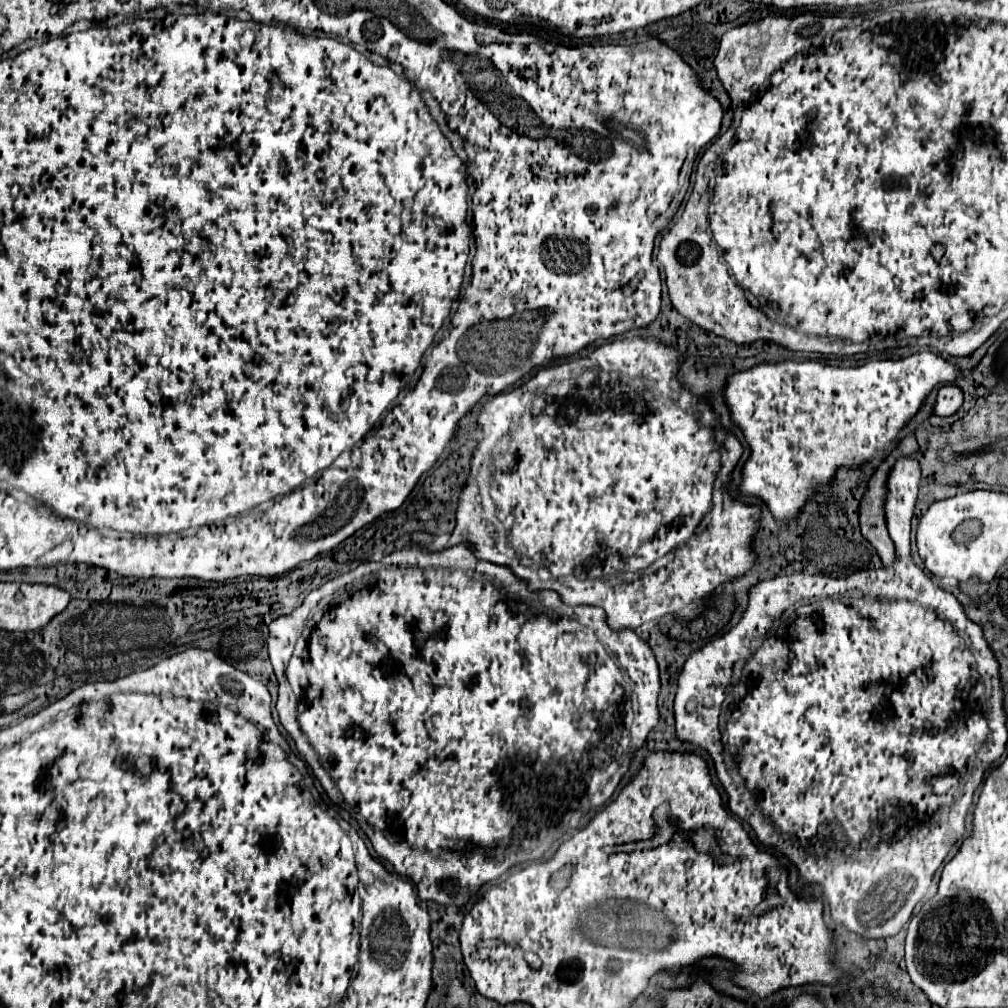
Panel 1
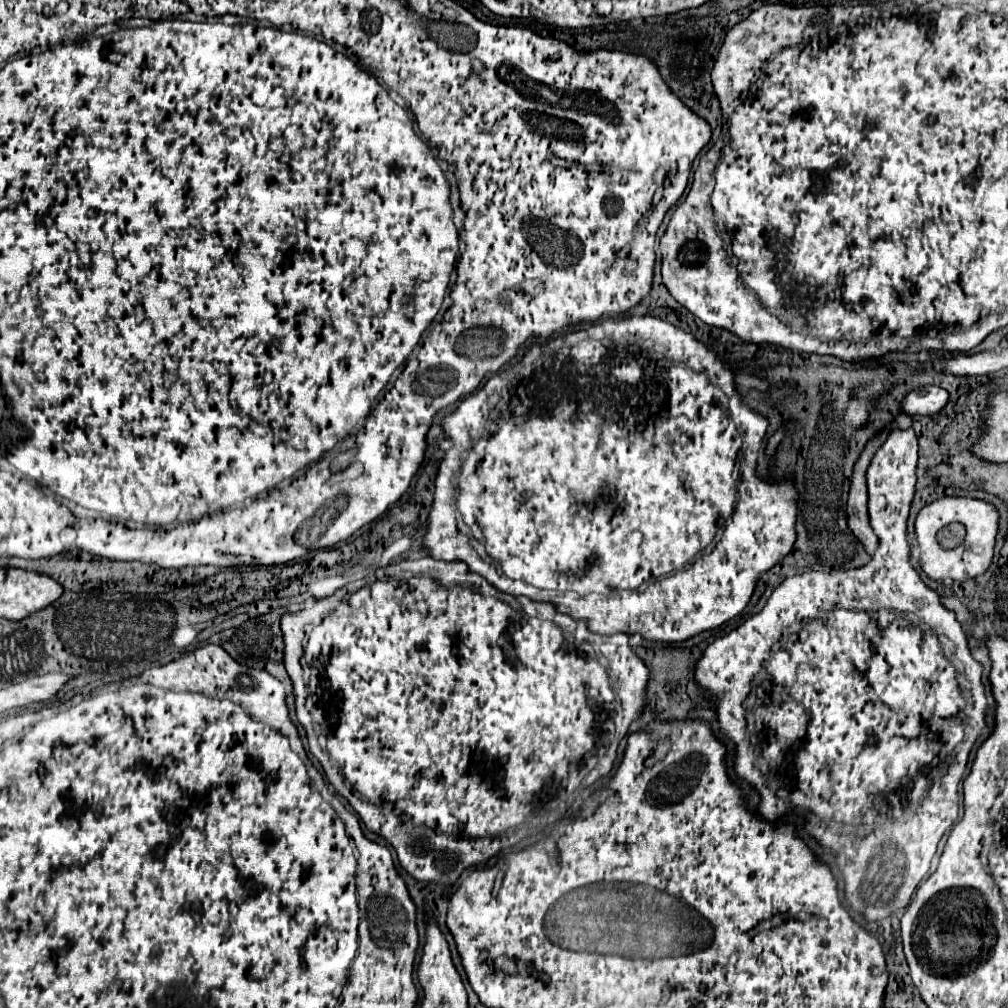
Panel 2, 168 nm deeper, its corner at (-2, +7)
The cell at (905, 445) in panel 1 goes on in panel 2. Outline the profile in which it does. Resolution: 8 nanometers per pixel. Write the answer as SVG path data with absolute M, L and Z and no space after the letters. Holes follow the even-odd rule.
M899 414L883 432L879 432L869 446L865 446L861 458L855 464L853 470L853 480L851 480L851 490L849 490L849 502L847 502L847 512L849 512L849 528L853 534L865 544L865 550L869 554L875 554L877 550L877 536L873 534L873 528L869 526L869 512L867 512L867 486L865 486L865 470L869 468L869 462L873 460L873 454L879 450L879 446L885 442L885 436L889 436L891 430L901 428L907 430L911 426L911 416Z

